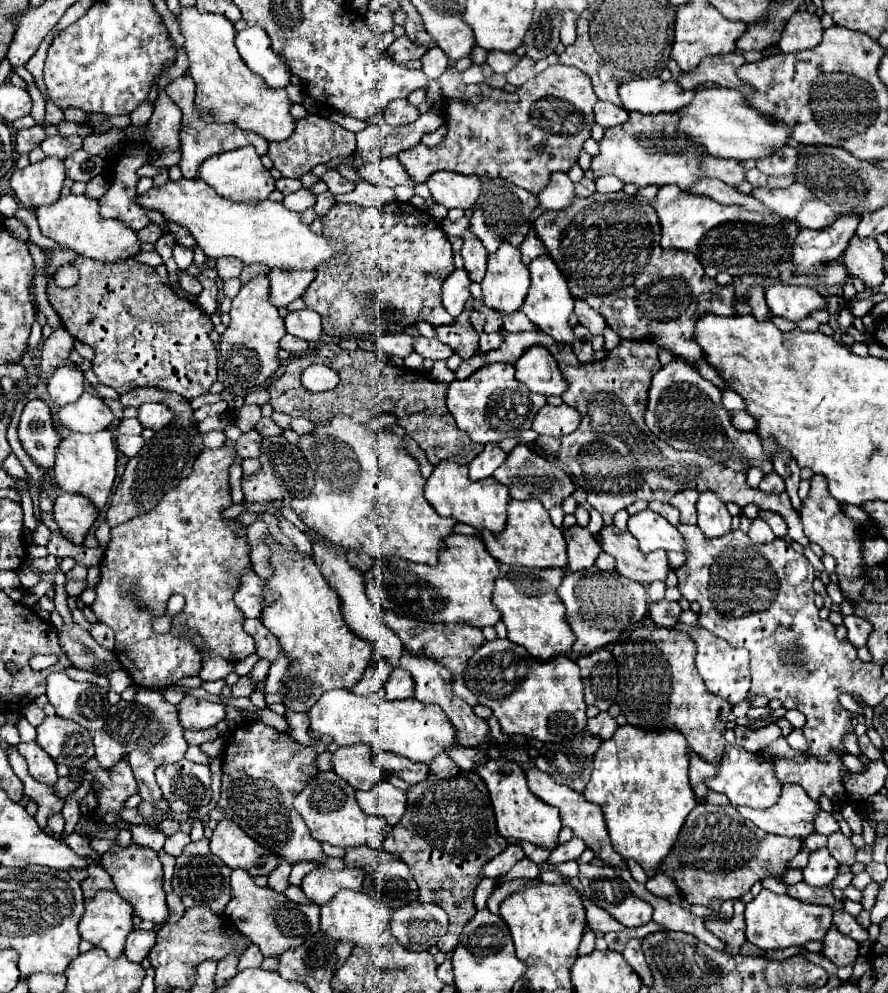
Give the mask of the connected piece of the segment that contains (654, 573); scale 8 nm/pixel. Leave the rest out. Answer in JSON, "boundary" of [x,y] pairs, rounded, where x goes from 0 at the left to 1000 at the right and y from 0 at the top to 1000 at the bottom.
{"boundary":[[[691,529],[678,533],[678,553],[694,561],[694,575],[698,579],[718,587],[750,585],[757,575],[750,555],[723,557],[716,543]]]}

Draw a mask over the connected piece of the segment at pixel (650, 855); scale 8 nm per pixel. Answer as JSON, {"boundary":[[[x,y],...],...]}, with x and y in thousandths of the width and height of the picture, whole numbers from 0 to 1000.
{"boundary":[[[709,730],[696,732],[691,742],[678,746],[669,760],[669,776],[658,795],[658,801],[662,807],[678,813],[691,857],[698,859],[700,865],[714,865],[730,883],[741,879],[748,863],[759,853],[775,819],[784,813],[784,803],[779,801],[779,793],[775,789],[775,768],[775,746],[764,736],[721,736],[718,732]]]}

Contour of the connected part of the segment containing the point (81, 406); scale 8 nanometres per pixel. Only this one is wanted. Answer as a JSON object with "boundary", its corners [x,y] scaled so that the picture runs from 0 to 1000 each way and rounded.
{"boundary":[[[95,396],[90,404],[68,410],[65,422],[74,432],[88,436],[108,436],[122,432],[131,424],[124,410],[106,396]]]}

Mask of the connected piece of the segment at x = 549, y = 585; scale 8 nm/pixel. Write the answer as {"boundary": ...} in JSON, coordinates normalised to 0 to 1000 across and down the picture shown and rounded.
{"boundary":[[[568,571],[559,583],[554,599],[556,609],[565,615],[565,625],[572,631],[572,644],[595,654],[608,666],[644,656],[649,639],[637,625],[637,611],[626,599],[635,583],[635,573],[604,573],[604,571]]]}

